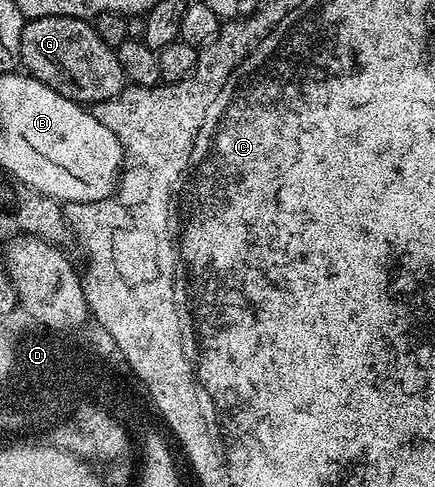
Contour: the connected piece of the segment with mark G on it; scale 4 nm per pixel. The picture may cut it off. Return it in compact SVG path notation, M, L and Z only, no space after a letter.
M78 16L28 19L21 30L19 62L26 75L45 82L45 86L57 90L57 94L84 106L104 104L125 87L116 49L103 42L94 27Z

